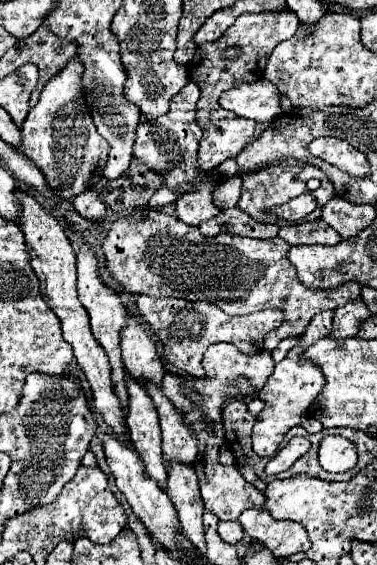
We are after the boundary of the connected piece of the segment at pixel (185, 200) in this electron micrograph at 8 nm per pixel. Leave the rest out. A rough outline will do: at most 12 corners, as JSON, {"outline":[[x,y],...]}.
{"outline":[[222,178],[176,200],[178,218],[190,226],[214,218],[212,190]]}

